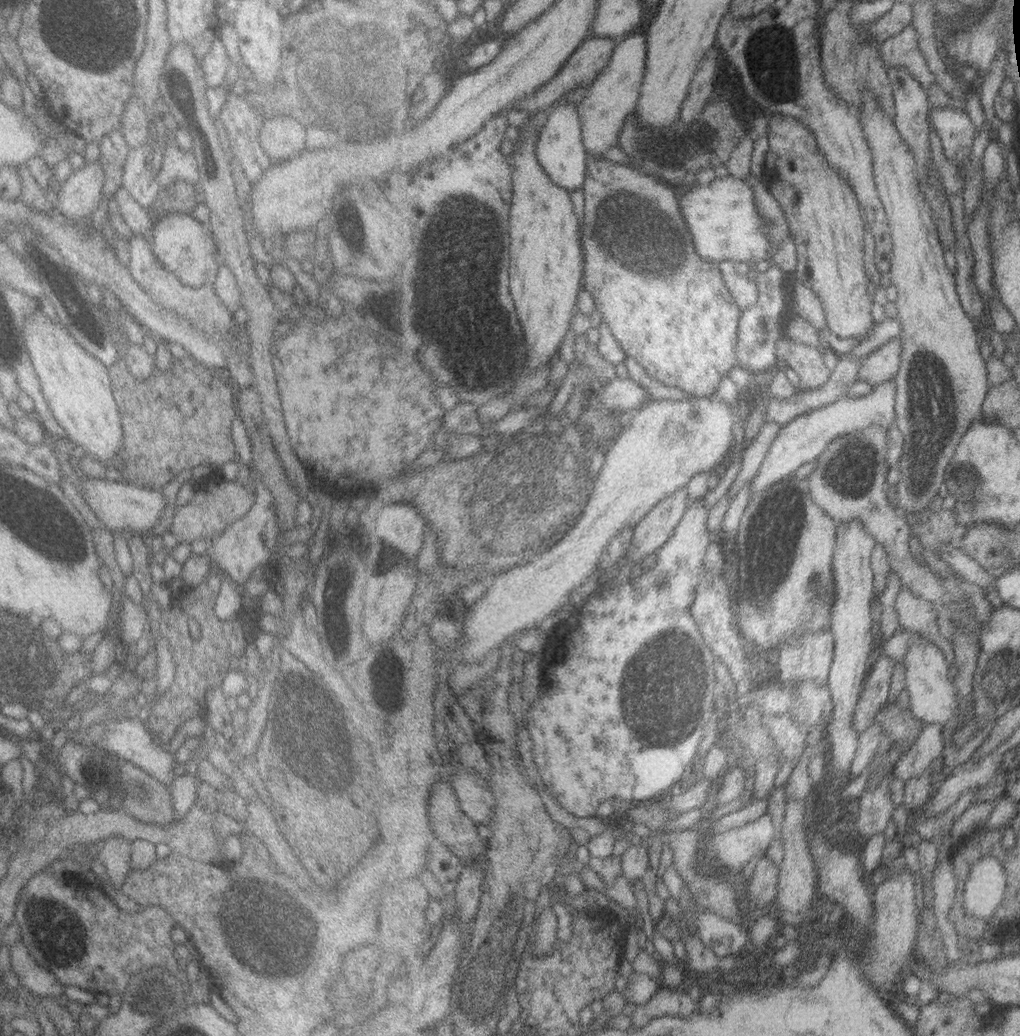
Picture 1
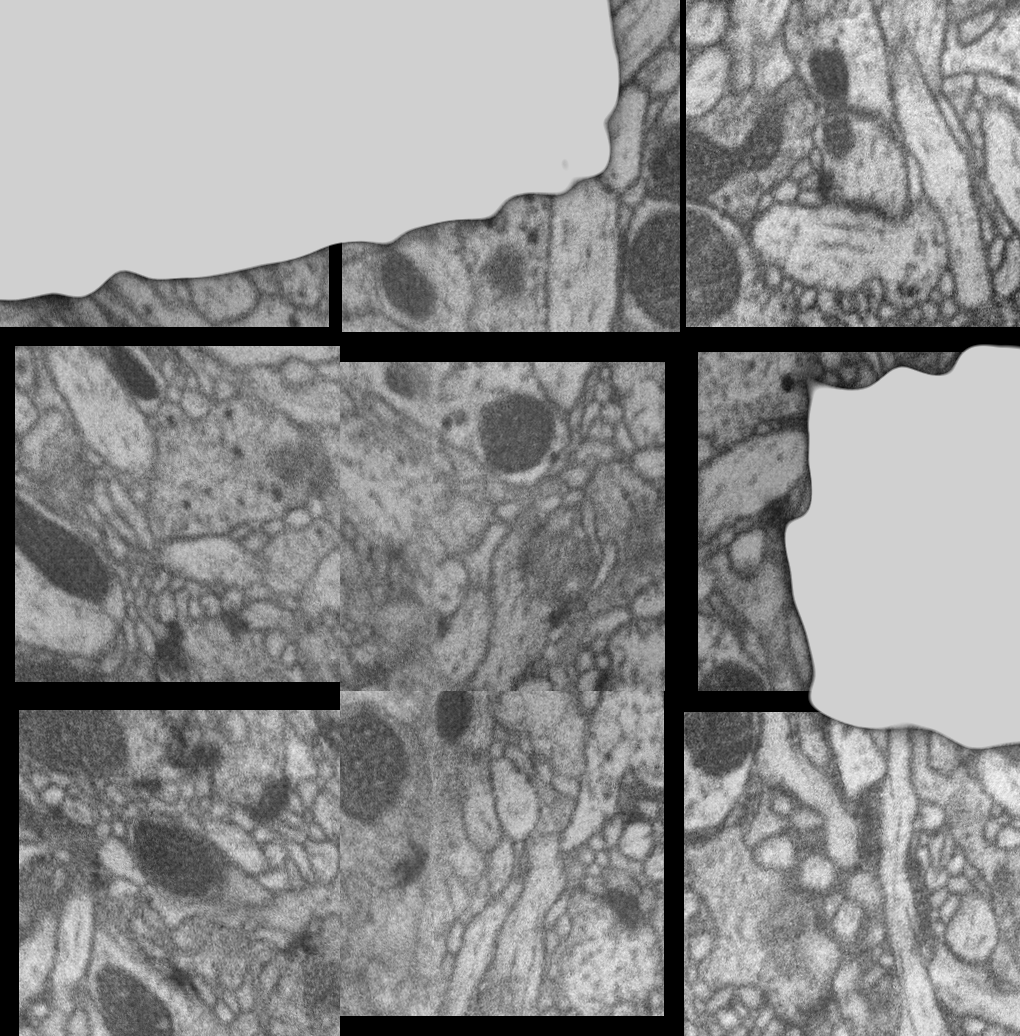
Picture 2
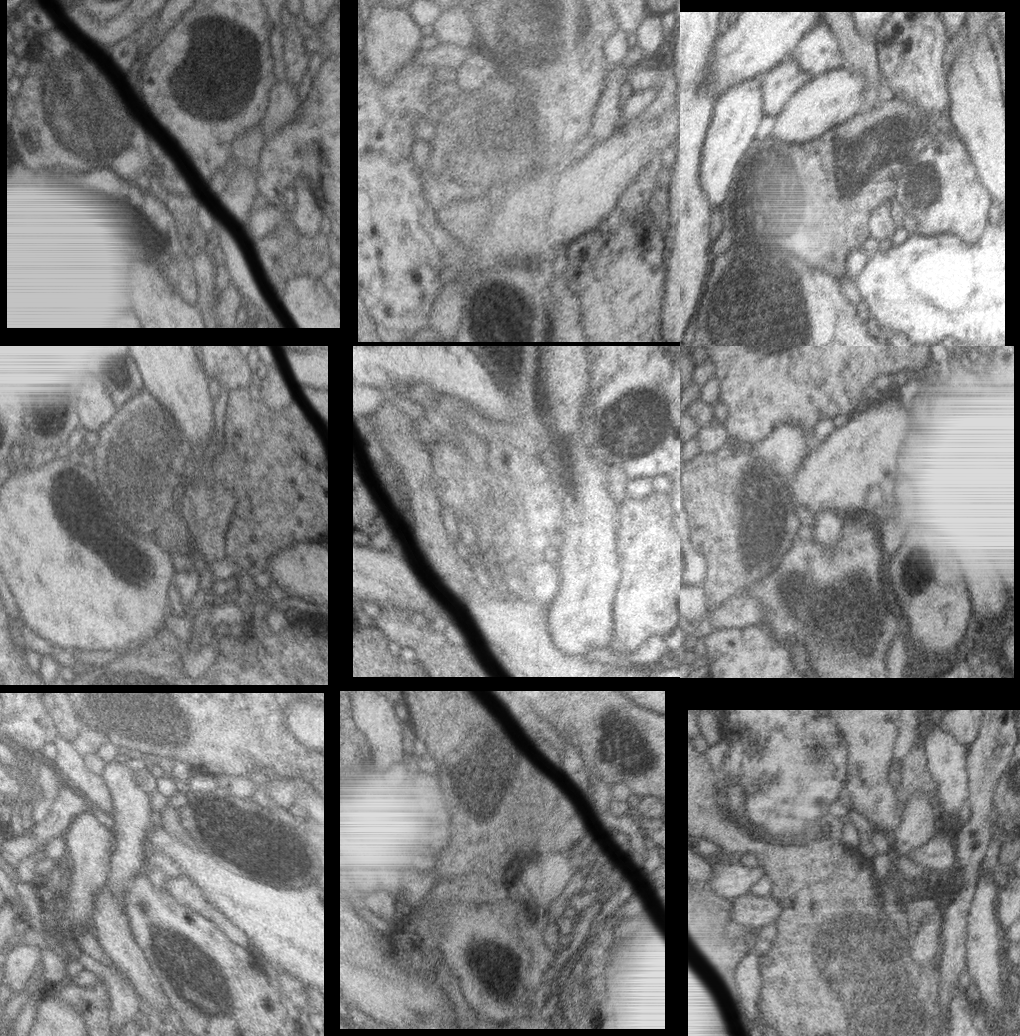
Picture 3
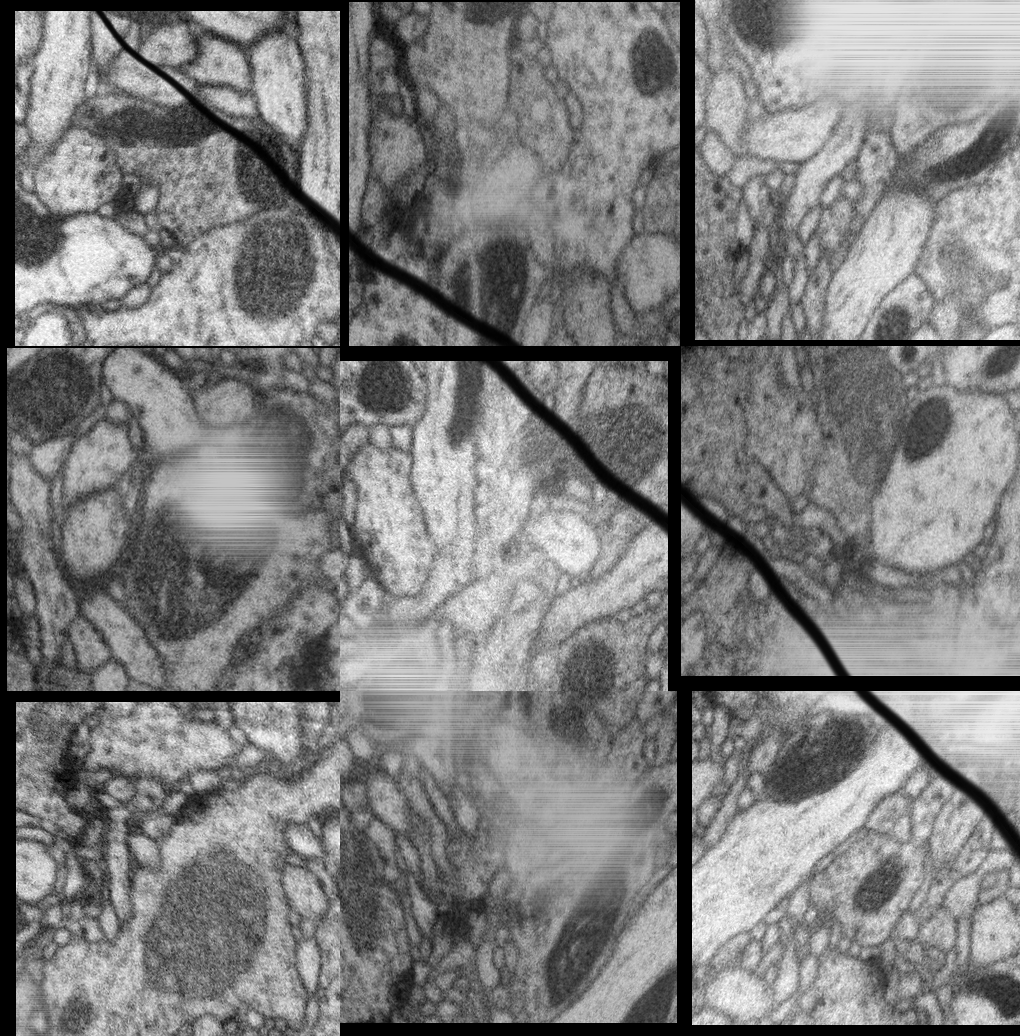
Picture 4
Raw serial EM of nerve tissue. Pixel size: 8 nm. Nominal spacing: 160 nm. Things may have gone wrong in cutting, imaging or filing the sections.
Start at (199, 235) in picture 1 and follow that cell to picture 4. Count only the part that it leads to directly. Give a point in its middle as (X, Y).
(653, 268)

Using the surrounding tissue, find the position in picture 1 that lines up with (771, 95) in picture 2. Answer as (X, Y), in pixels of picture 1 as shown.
(709, 83)

